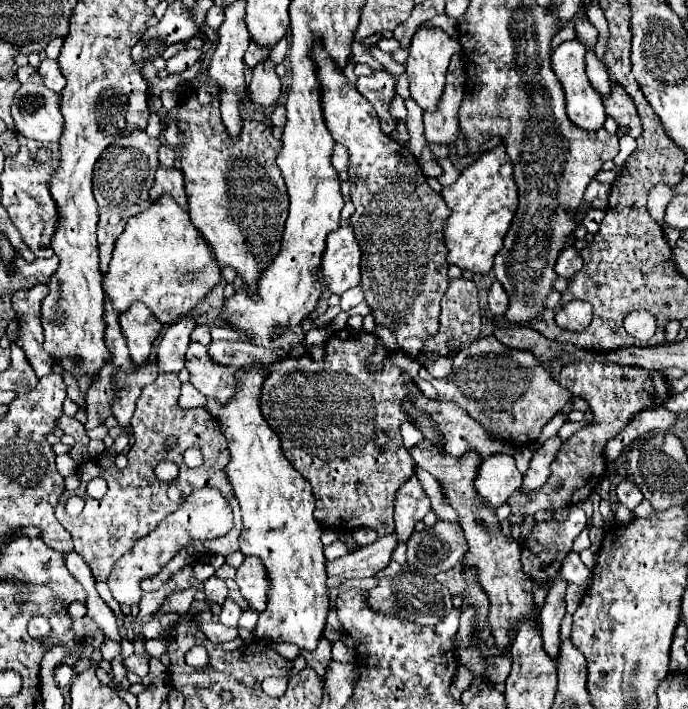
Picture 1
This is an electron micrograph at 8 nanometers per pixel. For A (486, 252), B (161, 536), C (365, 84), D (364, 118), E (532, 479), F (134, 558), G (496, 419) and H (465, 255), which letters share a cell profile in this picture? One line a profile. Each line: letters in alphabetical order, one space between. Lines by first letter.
A H
B F
C
D
E
G

